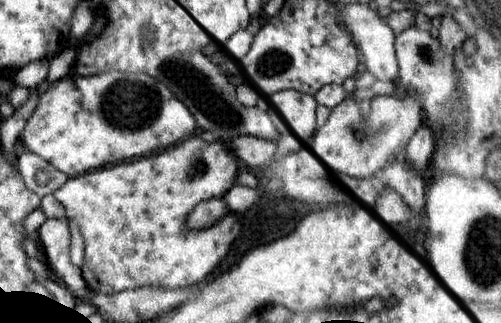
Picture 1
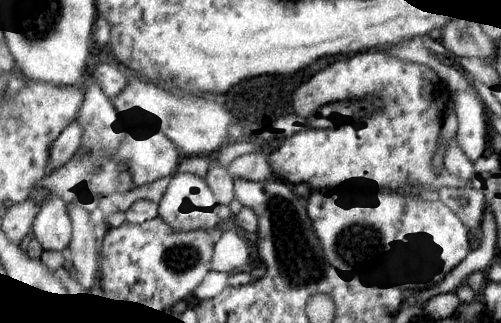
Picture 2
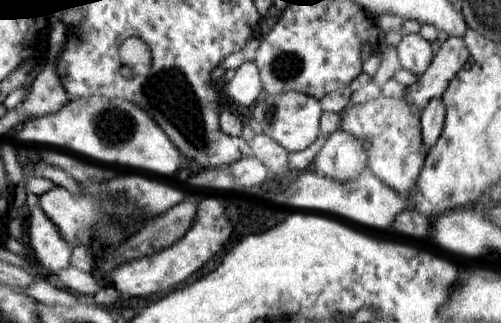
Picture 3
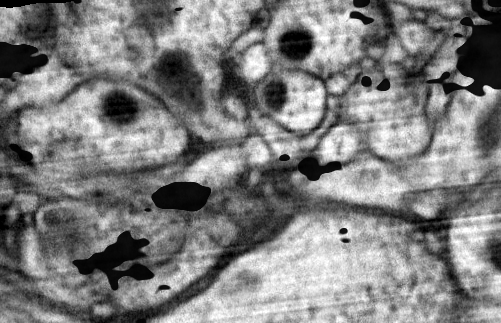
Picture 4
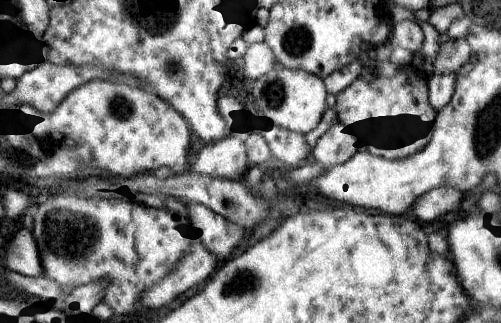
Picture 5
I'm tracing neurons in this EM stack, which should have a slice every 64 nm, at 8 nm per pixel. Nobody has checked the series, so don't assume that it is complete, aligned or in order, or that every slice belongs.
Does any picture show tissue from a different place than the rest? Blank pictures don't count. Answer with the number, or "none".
none

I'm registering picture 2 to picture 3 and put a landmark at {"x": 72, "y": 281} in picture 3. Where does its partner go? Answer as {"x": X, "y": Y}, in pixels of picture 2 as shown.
{"x": 465, "y": 84}

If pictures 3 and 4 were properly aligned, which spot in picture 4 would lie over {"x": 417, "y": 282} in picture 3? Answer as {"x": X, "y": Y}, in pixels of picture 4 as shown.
{"x": 411, "y": 301}

